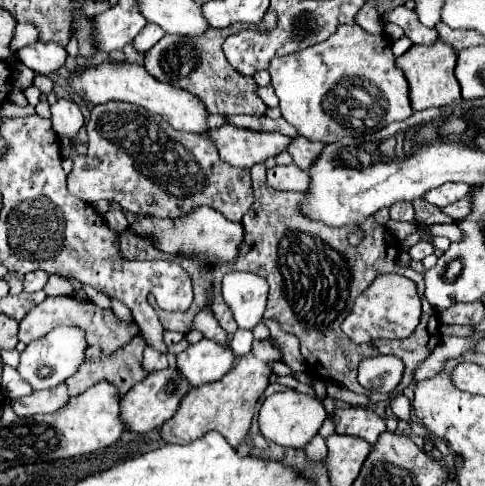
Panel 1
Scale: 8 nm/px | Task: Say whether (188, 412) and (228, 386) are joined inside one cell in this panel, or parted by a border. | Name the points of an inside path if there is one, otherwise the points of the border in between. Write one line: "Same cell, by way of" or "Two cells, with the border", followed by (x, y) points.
Same cell, by way of (215, 403)

